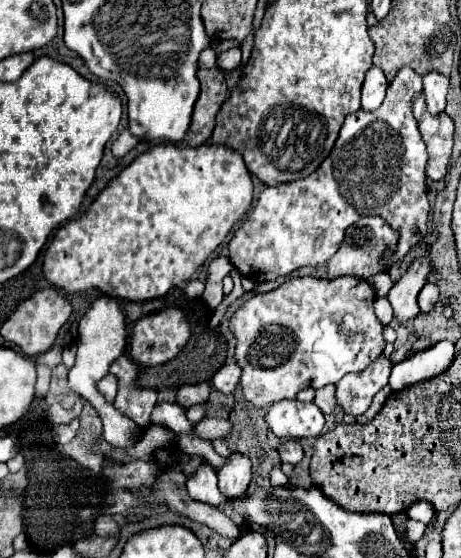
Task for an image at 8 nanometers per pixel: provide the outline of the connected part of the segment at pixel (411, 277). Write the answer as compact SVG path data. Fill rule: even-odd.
M421 256L407 268L407 272L389 290L387 298L389 298L391 306L393 306L395 318L399 322L407 322L409 318L415 318L419 314L417 294L427 284L427 278L429 278L431 270L433 270L431 258Z

